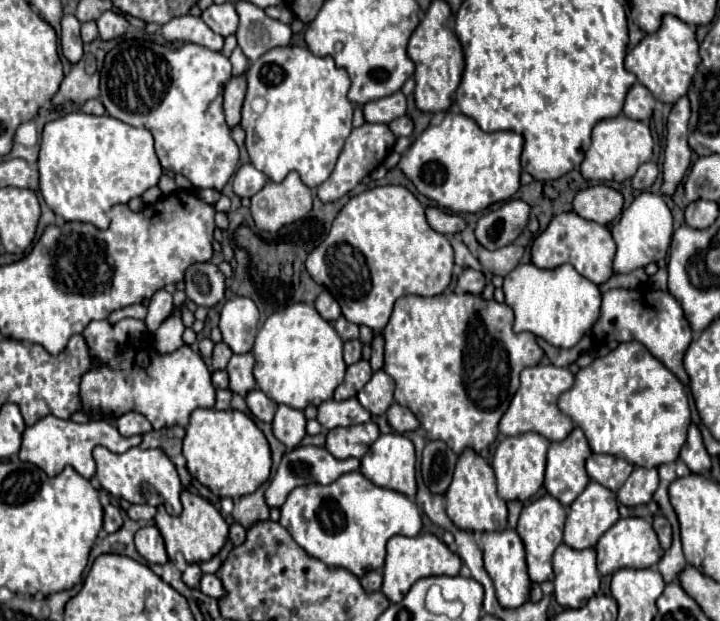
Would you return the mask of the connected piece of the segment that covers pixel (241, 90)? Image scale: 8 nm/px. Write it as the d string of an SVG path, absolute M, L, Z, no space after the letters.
M239 75L239 77L231 77L229 83L225 85L225 101L223 101L223 109L225 109L225 117L227 117L227 125L235 127L241 121L241 105L245 99L245 89L247 89L247 75Z

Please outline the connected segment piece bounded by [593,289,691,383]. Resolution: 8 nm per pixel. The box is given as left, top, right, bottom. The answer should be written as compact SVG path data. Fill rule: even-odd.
M611 289L607 293L603 293L603 305L601 305L601 317L599 321L595 323L593 327L593 337L597 343L609 343L609 341L639 341L643 343L671 373L675 373L683 383L689 383L689 377L685 373L685 369L681 367L683 365L683 355L691 343L691 327L689 323L685 321L683 317L683 309L681 305L677 303L677 299L667 293L667 291L653 291L647 293L645 289L645 295L643 291L639 289Z

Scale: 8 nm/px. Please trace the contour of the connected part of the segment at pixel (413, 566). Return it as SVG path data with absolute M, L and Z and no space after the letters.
M419 533L415 537L393 535L387 541L387 557L383 565L381 591L389 601L399 603L399 599L407 595L407 591L417 579L431 577L431 575L459 575L459 569L461 569L461 559L455 553L451 553L449 547L443 541L439 541L433 533Z

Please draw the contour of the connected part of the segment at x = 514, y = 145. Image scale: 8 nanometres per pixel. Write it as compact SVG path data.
M445 113L439 125L427 127L409 151L401 157L399 167L415 189L439 207L453 213L477 213L493 203L511 199L519 189L523 137L513 131L483 131L463 113Z

